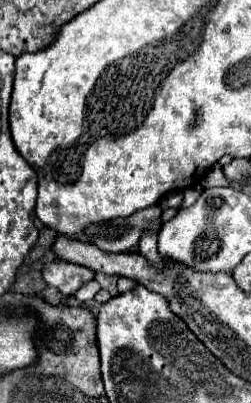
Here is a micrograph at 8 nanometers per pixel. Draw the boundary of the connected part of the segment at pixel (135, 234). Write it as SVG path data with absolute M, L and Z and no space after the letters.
M152 205L148 209L136 211L132 217L100 221L84 227L84 239L94 243L106 253L124 253L130 247L136 247L144 229L160 229L160 207Z

